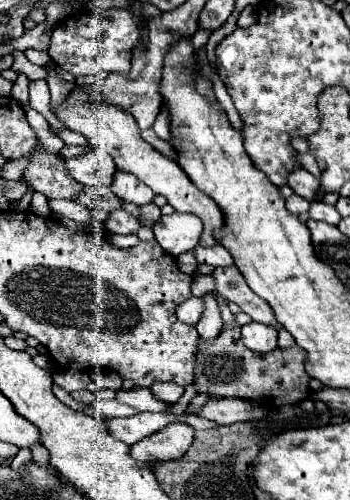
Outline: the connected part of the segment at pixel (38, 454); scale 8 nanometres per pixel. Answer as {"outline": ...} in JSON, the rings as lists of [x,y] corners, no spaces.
{"outline":[[[39,446],[39,448],[31,448],[31,452],[33,452],[33,460],[35,460],[39,466],[43,464],[43,466],[51,468],[55,474],[59,474],[59,472],[57,472],[57,470],[55,470],[55,468],[49,464],[49,452],[47,452],[43,446]]]}

